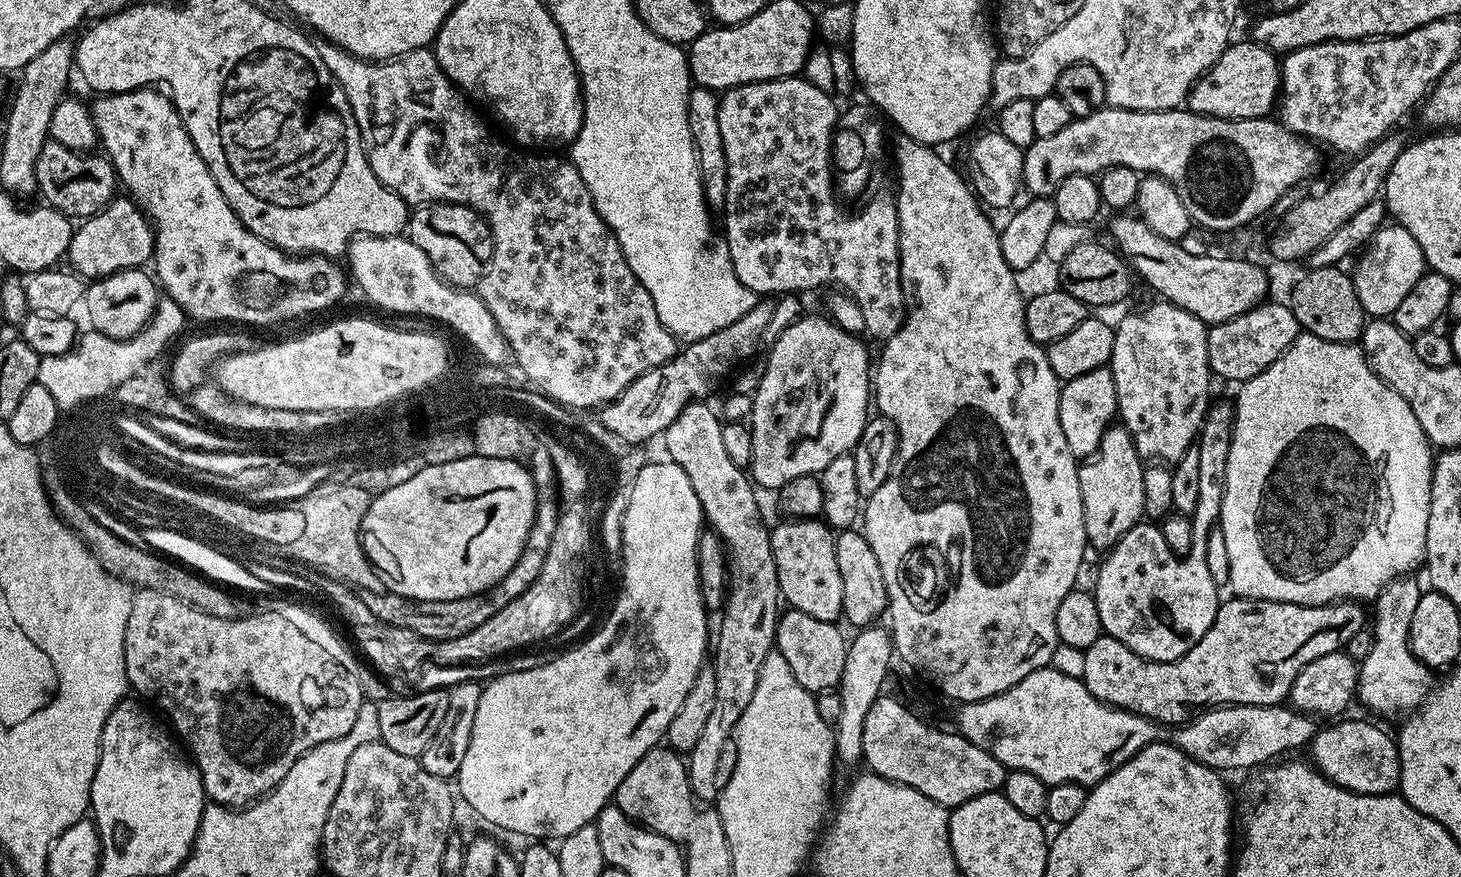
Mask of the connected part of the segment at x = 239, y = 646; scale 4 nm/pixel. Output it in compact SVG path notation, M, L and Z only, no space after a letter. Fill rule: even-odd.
M141 587L132 597L130 618L126 622L126 638L124 639L124 665L128 675L129 685L140 696L153 700L166 715L172 719L171 727L176 727L175 735L182 741L183 747L190 753L196 768L200 771L204 795L213 804L224 804L227 808L242 808L268 795L272 789L290 774L290 766L302 758L314 746L322 742L330 742L334 738L342 738L342 734L350 731L354 726L354 718L358 718L358 710L366 703L360 684L351 672L350 664L353 660L347 655L343 641L334 646L334 652L324 648L320 643L313 643L305 632L300 631L300 625L285 619L279 610L272 612L252 612L249 616L240 614L235 619L215 617L214 614L203 612L202 609L173 596L171 591L160 591L149 587Z

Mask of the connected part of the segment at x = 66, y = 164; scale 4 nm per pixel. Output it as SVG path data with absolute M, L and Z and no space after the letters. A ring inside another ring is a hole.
M49 138L36 162L36 187L43 203L69 218L87 218L105 208L117 195L118 177L107 155L96 155L66 150L62 142Z

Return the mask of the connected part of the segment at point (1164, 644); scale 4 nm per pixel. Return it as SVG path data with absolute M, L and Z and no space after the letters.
M1213 403L1204 415L1198 437L1202 471L1198 506L1191 514L1194 546L1190 546L1190 554L1175 556L1170 546L1166 546L1159 527L1152 522L1141 522L1108 549L1096 572L1094 595L1104 632L1147 660L1170 662L1182 658L1210 630L1220 609L1222 596L1216 593L1218 586L1206 567L1206 542L1210 530L1217 527L1222 510L1226 462L1230 458L1235 421L1236 409L1231 403Z

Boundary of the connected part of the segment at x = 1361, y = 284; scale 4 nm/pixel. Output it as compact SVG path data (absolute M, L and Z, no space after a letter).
M1395 222L1380 228L1363 249L1358 259L1360 260L1356 270L1352 272L1352 277L1355 282L1355 289L1358 290L1358 298L1362 302L1363 310L1372 318L1391 317L1394 310L1398 308L1399 303L1406 298L1411 287L1414 286L1415 282L1418 282L1418 278L1424 275L1427 269L1421 247L1418 246L1414 236L1405 227Z

